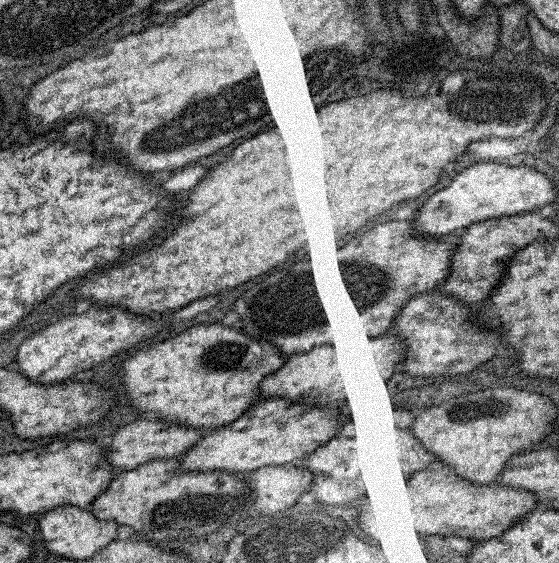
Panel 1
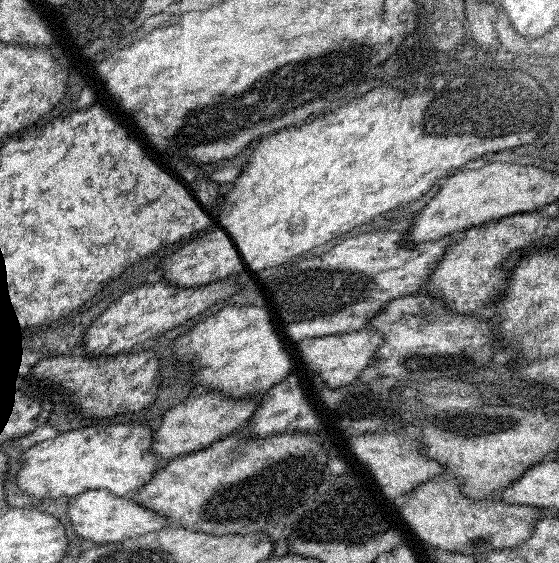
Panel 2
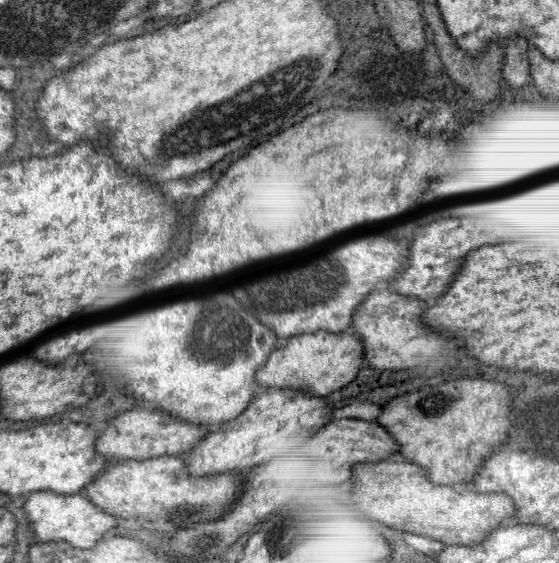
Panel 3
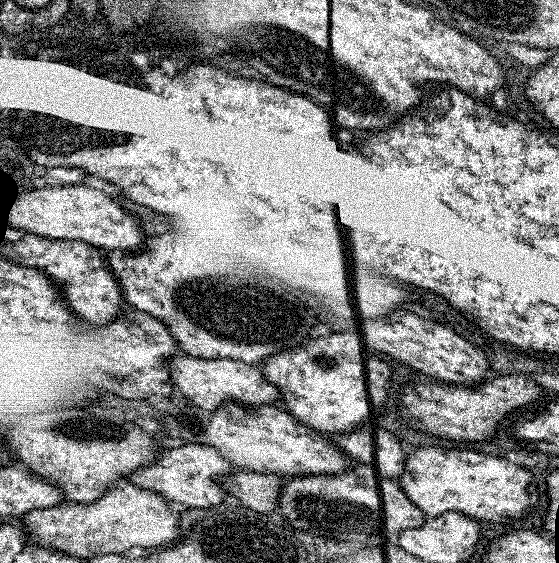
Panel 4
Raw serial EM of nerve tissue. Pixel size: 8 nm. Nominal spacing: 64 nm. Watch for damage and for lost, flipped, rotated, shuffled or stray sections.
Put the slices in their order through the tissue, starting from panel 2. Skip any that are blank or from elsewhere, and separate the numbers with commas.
2, 4, 1, 3

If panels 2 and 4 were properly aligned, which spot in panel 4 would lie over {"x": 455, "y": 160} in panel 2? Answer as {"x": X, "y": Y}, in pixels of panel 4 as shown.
{"x": 94, "y": 173}

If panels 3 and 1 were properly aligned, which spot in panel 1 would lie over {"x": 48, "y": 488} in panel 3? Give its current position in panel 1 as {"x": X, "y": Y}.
{"x": 52, "y": 509}

